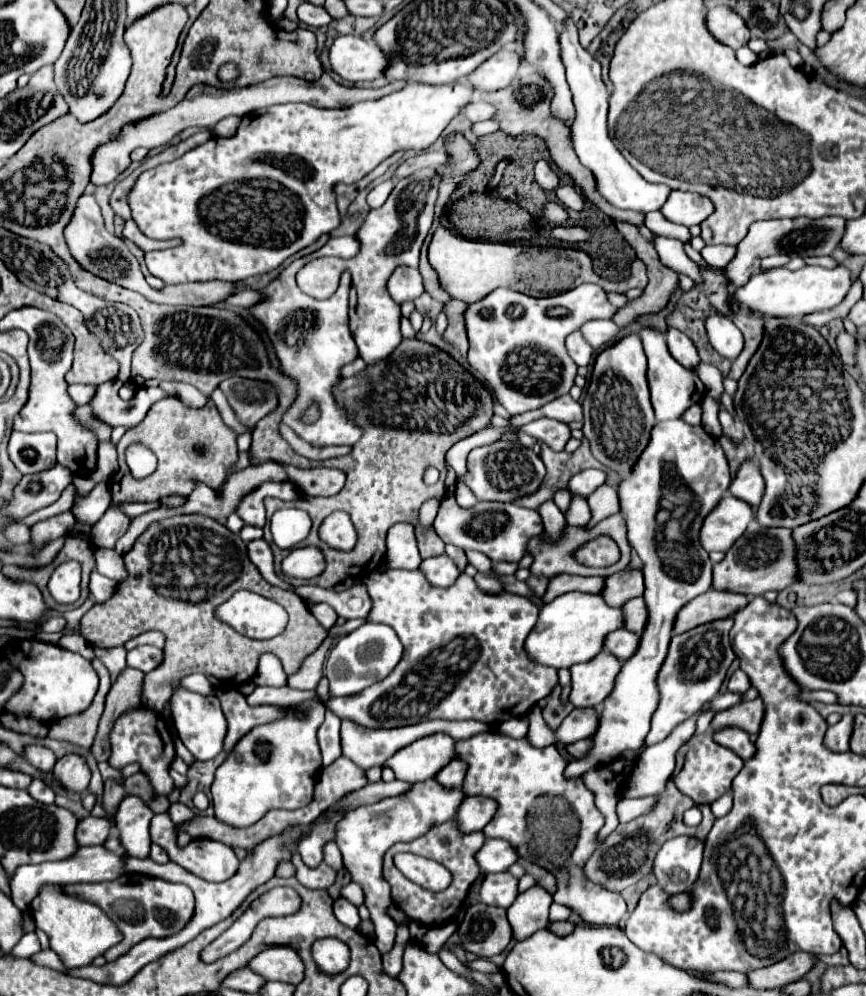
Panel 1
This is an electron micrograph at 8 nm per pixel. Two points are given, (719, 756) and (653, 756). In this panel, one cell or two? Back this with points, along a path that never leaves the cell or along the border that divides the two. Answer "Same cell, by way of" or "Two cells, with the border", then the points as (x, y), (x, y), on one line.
Two cells, with the border (671, 780), (672, 773), (674, 773), (674, 769), (676, 768), (676, 753), (680, 750), (680, 747), (684, 745), (684, 743), (687, 743), (695, 734)

